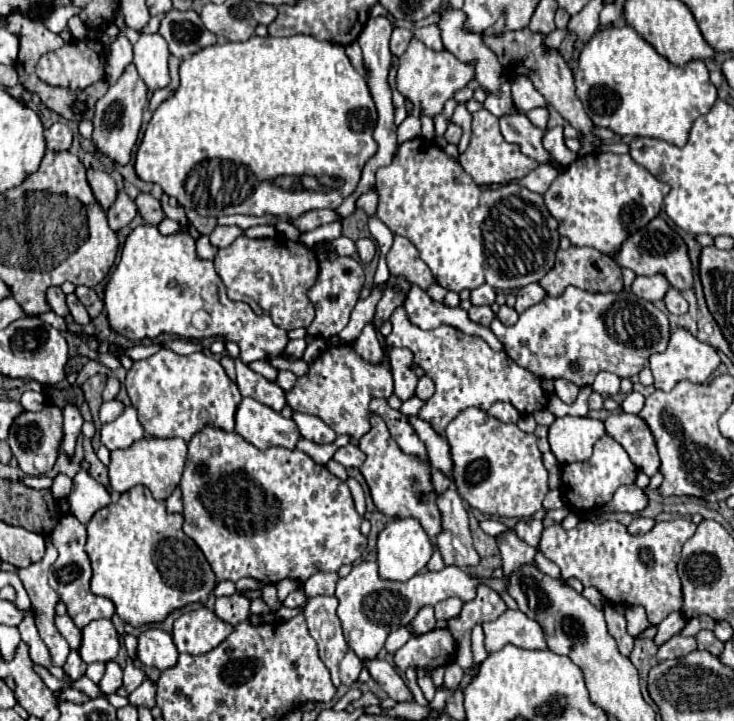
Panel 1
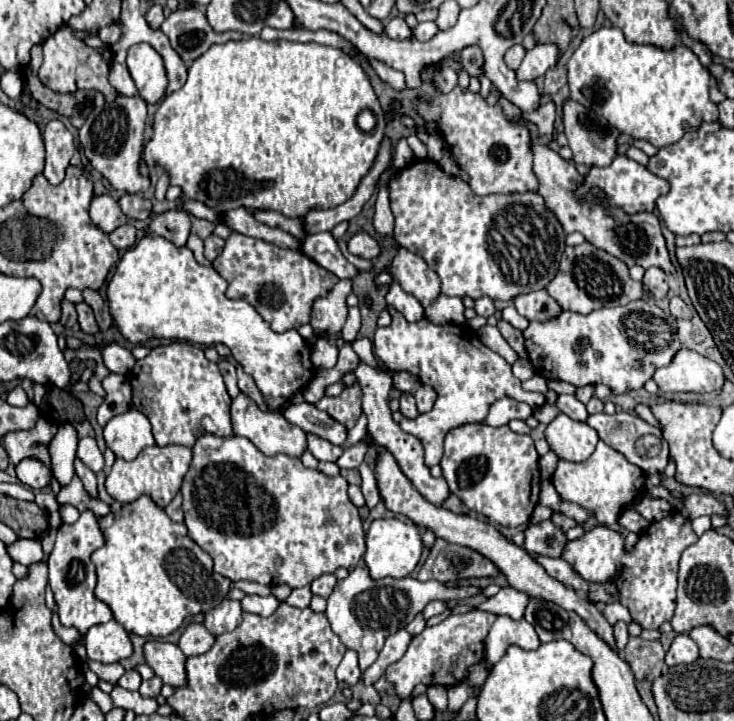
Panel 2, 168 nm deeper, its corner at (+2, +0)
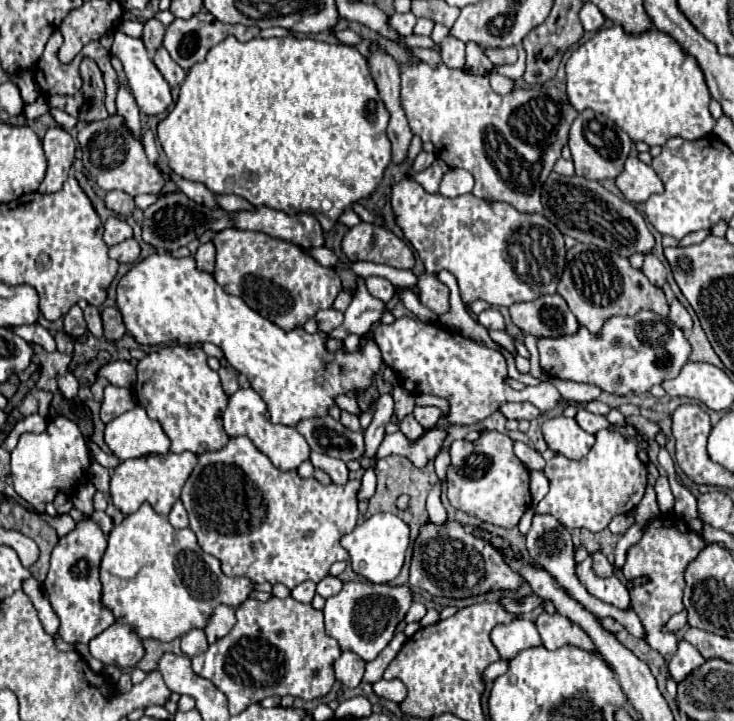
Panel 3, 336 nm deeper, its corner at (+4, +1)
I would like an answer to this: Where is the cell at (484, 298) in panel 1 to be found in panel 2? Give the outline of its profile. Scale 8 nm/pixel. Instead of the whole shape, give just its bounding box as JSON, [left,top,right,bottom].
[475,297,495,317]

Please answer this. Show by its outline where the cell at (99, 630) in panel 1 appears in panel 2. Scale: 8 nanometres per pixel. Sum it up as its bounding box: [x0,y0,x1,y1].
[85,619,133,663]

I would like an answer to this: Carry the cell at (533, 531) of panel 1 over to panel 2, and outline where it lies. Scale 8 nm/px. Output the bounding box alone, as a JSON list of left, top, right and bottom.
[525,519,565,557]

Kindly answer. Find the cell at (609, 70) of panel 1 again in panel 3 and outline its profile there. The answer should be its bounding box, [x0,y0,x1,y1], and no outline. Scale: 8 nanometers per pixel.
[565,26,715,146]

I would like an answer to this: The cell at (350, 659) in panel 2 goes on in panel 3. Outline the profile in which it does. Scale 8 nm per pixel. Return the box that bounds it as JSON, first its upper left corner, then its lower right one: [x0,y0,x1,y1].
[335,652,365,688]

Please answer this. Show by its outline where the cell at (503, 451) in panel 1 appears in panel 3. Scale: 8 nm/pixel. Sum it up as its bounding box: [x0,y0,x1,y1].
[447,430,531,528]

